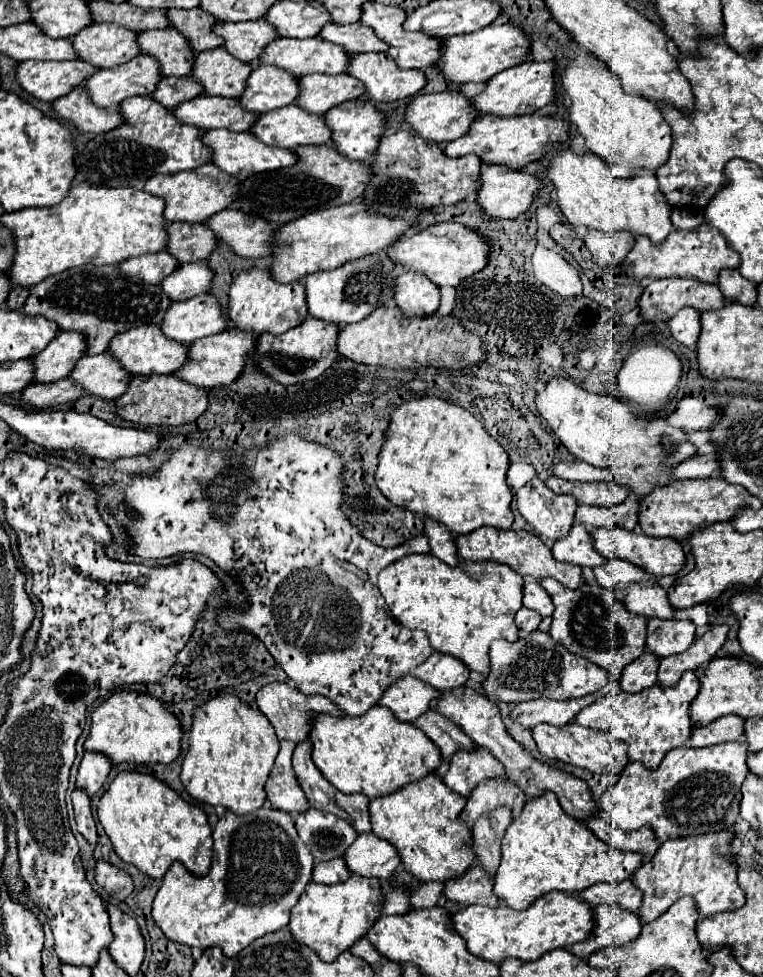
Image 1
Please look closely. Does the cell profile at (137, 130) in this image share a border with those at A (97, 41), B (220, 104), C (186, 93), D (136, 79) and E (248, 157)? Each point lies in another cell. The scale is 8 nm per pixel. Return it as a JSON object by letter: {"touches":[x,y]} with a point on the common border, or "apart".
{"A":"apart","B":{"touches":[185,124]},"C":{"touches":[159,103]},"D":{"touches":[132,96]},"E":{"touches":[205,146]}}

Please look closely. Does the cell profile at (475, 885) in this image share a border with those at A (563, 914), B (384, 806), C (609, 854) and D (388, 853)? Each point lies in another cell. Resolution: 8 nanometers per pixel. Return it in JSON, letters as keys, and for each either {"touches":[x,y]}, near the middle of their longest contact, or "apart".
{"A":{"touches":[482,905]},"B":{"touches":[460,874]},"C":{"touches":[494,892]},"D":"apart"}

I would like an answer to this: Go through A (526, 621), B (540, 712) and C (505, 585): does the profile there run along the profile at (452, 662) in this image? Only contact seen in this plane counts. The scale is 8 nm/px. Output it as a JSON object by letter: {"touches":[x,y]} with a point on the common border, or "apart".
{"A":"apart","B":"apart","C":{"touches":[455,656]}}

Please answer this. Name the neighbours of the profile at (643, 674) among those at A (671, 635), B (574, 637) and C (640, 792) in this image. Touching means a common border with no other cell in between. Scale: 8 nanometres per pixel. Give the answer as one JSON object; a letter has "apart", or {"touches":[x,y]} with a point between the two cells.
{"A":{"touches":[652,653]},"B":{"touches":[629,663]},"C":"apart"}

